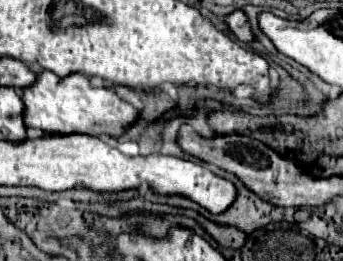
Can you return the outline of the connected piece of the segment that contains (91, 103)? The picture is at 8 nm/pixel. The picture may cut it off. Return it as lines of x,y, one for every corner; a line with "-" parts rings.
52,71
36,73
36,81
30,87
22,87
22,103
22,117
26,127
36,127
46,133
120,135
120,131
138,117
136,107
132,107
128,101
120,99
106,87
94,87
88,77
80,73
72,73
66,77
58,77

